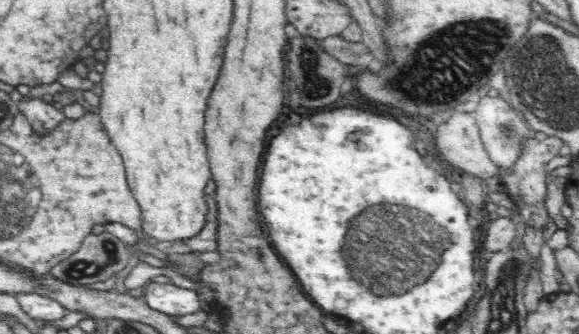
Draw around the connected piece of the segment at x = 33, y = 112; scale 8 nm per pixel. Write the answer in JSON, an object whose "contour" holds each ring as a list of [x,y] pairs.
{"contour":[[[22,98],[17,101],[19,113],[32,124],[32,129],[40,135],[48,135],[65,118],[64,114],[43,98]]]}

